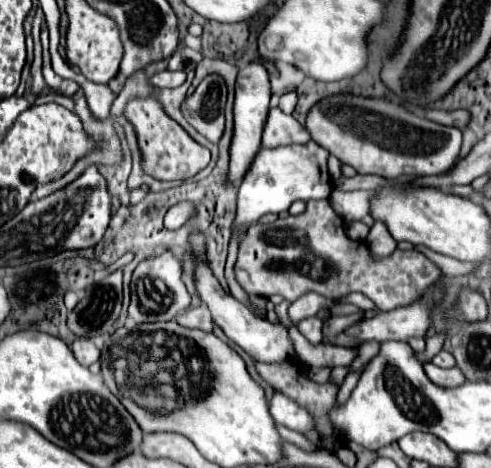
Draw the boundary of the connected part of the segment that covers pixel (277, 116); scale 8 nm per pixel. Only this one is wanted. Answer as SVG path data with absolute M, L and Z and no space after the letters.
M272 107L264 125L262 145L264 147L278 147L290 143L308 143L310 133L304 125L300 125L292 115L282 113L278 107Z

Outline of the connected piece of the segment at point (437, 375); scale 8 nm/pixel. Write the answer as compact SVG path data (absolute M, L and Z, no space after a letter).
M426 363L424 365L424 371L426 371L426 377L436 383L436 385L442 385L442 387L458 387L462 385L466 379L462 375L462 371L458 371L458 367L452 367L452 369L440 369L436 367L434 363Z

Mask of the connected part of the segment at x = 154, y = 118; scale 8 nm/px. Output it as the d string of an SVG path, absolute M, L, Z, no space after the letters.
M151 96L133 98L128 101L126 117L134 123L140 149L144 155L144 171L156 179L188 179L194 177L200 169L210 163L210 151L198 145L176 121L172 121L164 111L162 105Z

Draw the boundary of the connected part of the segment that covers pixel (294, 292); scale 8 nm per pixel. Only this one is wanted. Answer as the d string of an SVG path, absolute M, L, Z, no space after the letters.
M328 199L308 201L306 211L298 217L290 215L268 225L252 225L240 241L234 273L236 281L250 295L282 295L292 303L308 291L316 291L330 299L360 291L370 297L380 311L412 305L442 277L440 269L416 249L396 249L390 257L374 263L366 243L356 243L346 237L342 231L342 219L334 213Z

